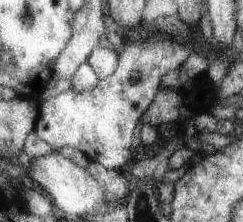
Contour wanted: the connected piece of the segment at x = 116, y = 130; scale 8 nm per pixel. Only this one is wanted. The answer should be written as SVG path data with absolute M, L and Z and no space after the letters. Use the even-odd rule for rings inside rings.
M155 33L123 47L119 51L119 65L114 74L101 79L92 90L79 93L70 88L47 100L39 100L40 116L35 126L38 136L55 150L62 146L75 147L89 160L120 170L126 162L130 162L139 147L140 118L152 106L161 88L161 78L182 66L192 54L192 44L180 44L172 37ZM136 72L142 76L136 78Z

